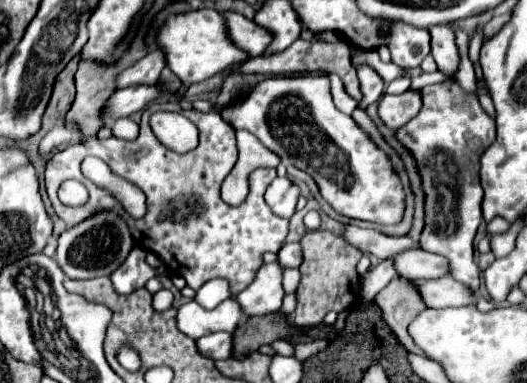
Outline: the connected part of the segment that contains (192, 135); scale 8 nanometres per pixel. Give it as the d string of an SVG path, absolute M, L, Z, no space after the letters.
M153 113L151 127L157 139L175 153L193 151L199 143L197 127L181 113Z

